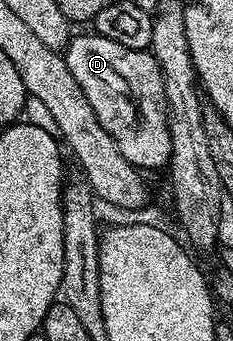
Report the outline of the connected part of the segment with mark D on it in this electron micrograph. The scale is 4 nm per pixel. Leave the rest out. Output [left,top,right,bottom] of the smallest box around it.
[67,34,171,170]

